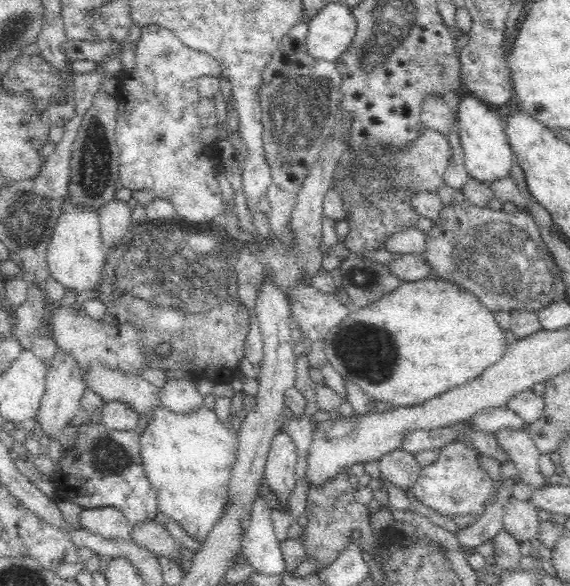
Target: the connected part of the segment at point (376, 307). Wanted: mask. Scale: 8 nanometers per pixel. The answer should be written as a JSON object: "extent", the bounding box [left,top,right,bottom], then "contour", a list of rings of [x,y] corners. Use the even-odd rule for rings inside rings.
{"extent":[323,278,507,407],"contour":[[[427,278],[421,279],[421,281],[405,281],[402,282],[395,291],[387,293],[369,303],[367,307],[353,308],[351,313],[335,327],[331,327],[331,331],[323,337],[325,356],[327,356],[327,363],[338,371],[345,382],[349,382],[358,388],[361,388],[370,399],[376,401],[382,401],[383,403],[390,403],[392,406],[411,407],[422,404],[428,399],[433,399],[453,387],[461,387],[465,383],[473,381],[473,379],[479,377],[487,367],[492,366],[493,363],[497,363],[501,359],[501,355],[505,354],[507,350],[507,343],[505,338],[506,331],[499,326],[497,320],[494,318],[494,313],[489,311],[485,307],[475,294],[471,294],[471,291],[463,290],[463,288],[449,282],[447,280],[439,278]]]}

